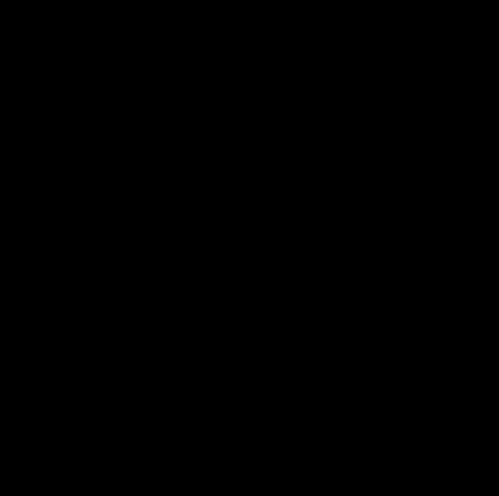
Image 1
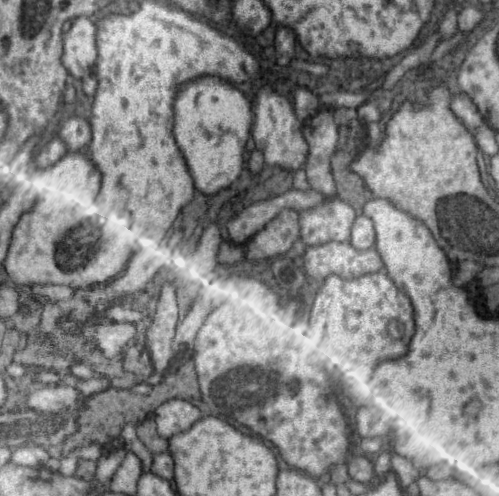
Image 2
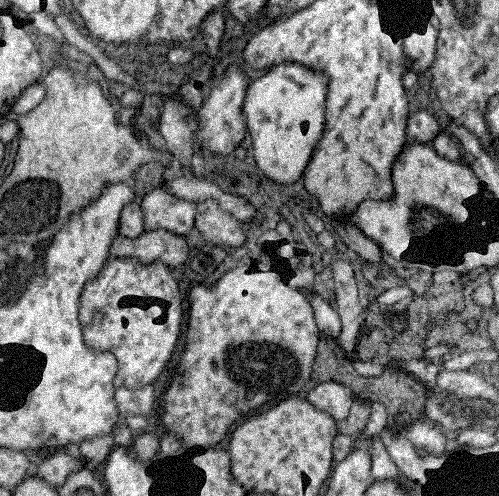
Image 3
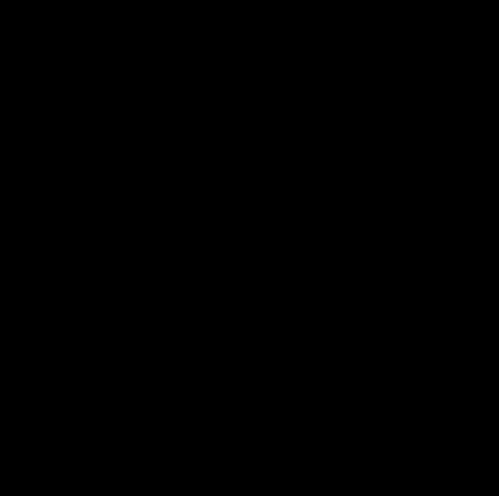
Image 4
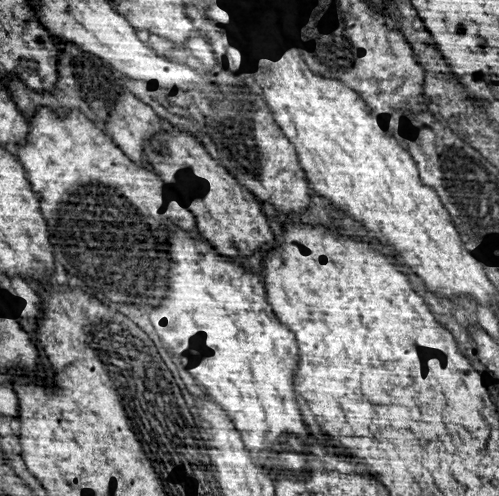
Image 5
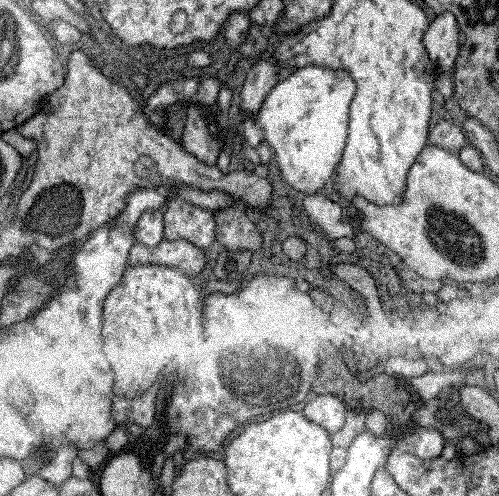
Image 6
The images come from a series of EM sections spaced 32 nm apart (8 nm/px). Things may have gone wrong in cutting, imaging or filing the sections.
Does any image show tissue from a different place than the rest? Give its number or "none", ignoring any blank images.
5

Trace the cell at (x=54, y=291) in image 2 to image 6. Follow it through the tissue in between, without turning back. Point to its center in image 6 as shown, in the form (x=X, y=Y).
(x=448, y=292)

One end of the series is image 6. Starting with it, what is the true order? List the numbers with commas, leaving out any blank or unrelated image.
6, 3, 2

